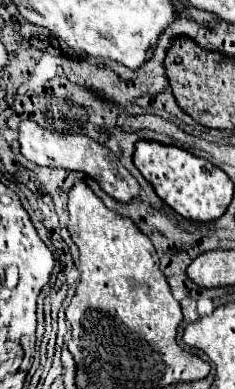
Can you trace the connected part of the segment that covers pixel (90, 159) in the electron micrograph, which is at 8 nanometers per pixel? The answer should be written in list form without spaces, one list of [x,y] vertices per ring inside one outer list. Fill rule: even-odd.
[[[22,121],[20,123],[20,149],[22,149],[22,155],[36,165],[62,167],[68,171],[82,171],[90,175],[118,203],[126,205],[140,197],[140,183],[128,173],[128,169],[120,163],[120,159],[108,147],[96,143],[94,139],[86,135],[50,133],[42,129],[40,125],[36,125],[34,121]]]

